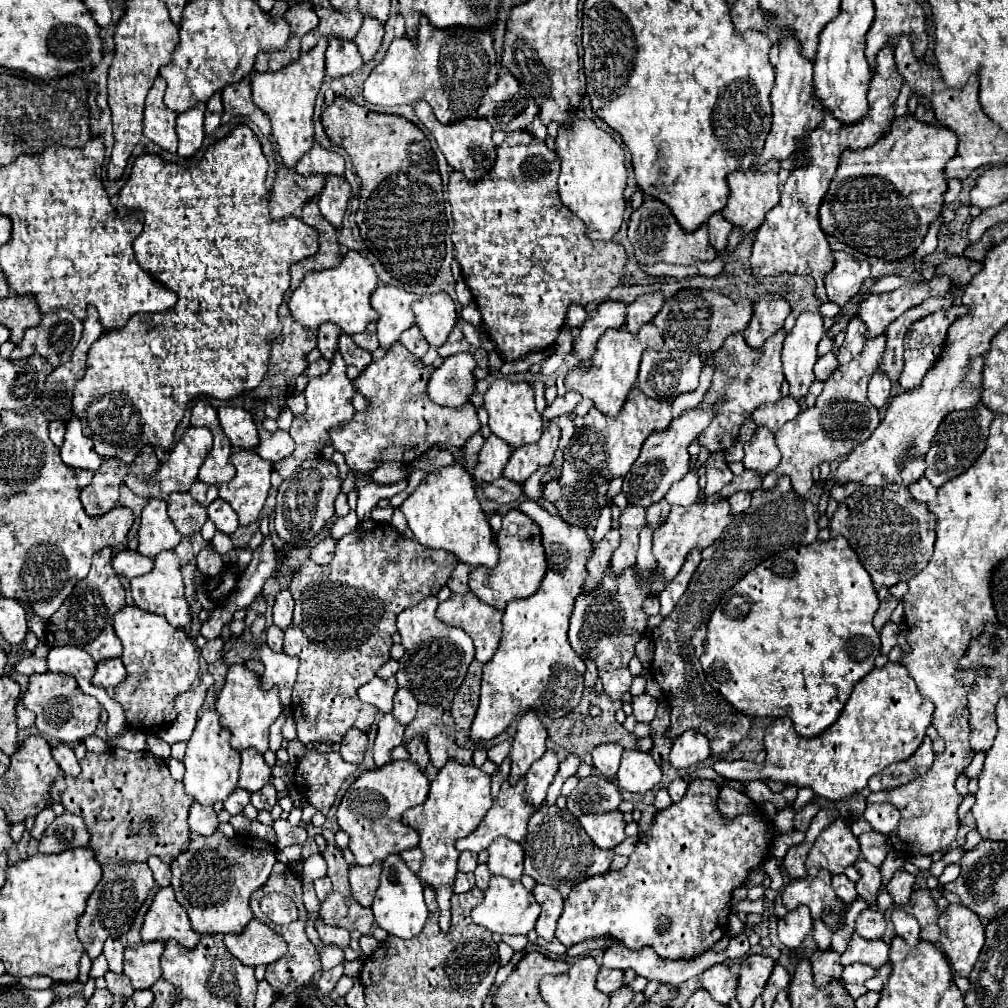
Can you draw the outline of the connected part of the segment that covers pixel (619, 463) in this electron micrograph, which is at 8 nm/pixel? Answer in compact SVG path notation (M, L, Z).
M633 388L619 412L619 416L603 416L597 408L591 408L583 418L583 428L575 432L569 446L565 448L565 462L559 482L563 486L575 484L579 478L603 476L605 480L625 476L639 456L639 450L653 430L667 428L673 418L671 400L651 400L643 396L639 388Z

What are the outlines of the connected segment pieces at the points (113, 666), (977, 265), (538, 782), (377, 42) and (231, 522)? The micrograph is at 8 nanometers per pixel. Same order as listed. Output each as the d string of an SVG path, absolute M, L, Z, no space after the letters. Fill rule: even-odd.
M121 658L97 662L97 670L95 670L95 676L93 676L93 684L97 688L111 688L111 686L117 686L123 680L125 680L125 666L123 666Z
M949 256L945 262L937 266L935 274L947 274L959 286L965 286L977 272L981 270L981 262L965 258L965 256Z
M547 750L527 772L527 790L525 790L525 796L527 800L537 806L545 800L545 794L547 794L547 788L549 784L553 782L555 774L559 770L559 756L557 756L557 750Z
M365 16L363 26L355 36L363 62L369 62L375 56L375 52L381 46L381 40L383 40L383 24L379 24L379 20L371 20L371 16Z
M213 500L207 506L207 514L209 518L215 522L217 530L225 532L225 534L233 534L239 528L239 520L235 516L235 510L231 508L231 504L227 504L225 500Z

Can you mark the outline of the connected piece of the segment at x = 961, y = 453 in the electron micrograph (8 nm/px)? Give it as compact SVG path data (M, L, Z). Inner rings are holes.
M979 402L977 408L967 408L967 410L955 410L949 412L943 418L943 424L939 424L939 432L935 434L935 440L925 456L927 462L927 470L925 470L925 478L935 484L941 486L947 480L959 476L961 472L965 472L969 466L973 466L973 462L979 458L979 454L985 448L985 440L989 434L989 424L993 420L993 412Z

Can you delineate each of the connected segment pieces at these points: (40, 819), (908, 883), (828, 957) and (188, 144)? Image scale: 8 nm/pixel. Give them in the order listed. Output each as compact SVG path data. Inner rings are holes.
M45 806L45 808L35 816L35 824L33 824L33 828L31 828L31 836L39 840L41 834L43 834L43 830L45 830L53 820L55 820L55 812L51 810L51 806Z
M897 870L895 876L891 878L889 886L887 886L889 894L893 896L895 904L899 904L899 906L907 904L907 900L911 898L913 888L915 888L915 876L909 874L909 872L905 872L905 870Z
M819 948L811 956L811 966L813 966L813 976L815 976L815 986L823 986L833 978L841 978L843 966L839 964L839 952L833 948L827 948L819 952Z
M197 104L195 108L189 108L187 112L177 114L177 136L179 136L179 156L193 156L201 144L203 144L203 114L205 104Z

